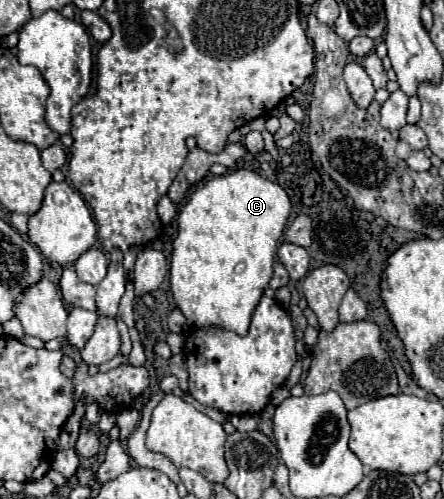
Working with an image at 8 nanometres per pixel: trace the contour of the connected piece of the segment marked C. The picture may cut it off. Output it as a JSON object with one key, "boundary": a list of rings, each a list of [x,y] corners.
{"boundary":[[[248,168],[212,176],[206,180],[206,184],[196,186],[176,218],[178,234],[174,238],[170,256],[170,288],[176,306],[188,320],[188,326],[206,328],[216,324],[240,336],[248,332],[252,312],[272,278],[274,256],[290,210],[292,204],[286,190],[278,182],[272,182]]]}

